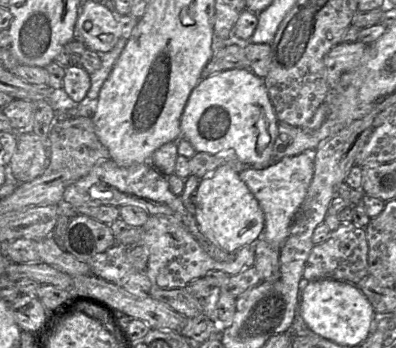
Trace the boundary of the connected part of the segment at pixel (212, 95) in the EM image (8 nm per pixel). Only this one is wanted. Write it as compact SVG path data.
M247 68L225 69L200 79L183 109L180 136L157 148L150 162L161 174L170 176L175 169L178 143L186 139L196 152L233 154L250 167L264 168L272 162L278 124L264 80Z

